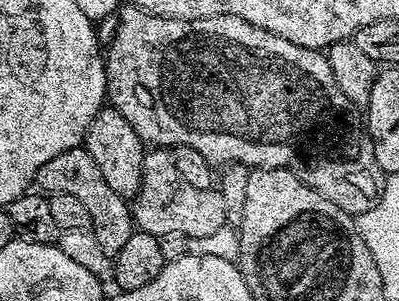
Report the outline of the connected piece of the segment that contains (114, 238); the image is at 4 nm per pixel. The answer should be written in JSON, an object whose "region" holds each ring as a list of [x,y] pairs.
{"region":[[[82,145],[66,149],[66,153],[58,153],[58,157],[46,161],[46,165],[38,169],[35,186],[48,195],[70,193],[78,197],[78,201],[82,201],[82,205],[85,206],[86,213],[90,213],[90,229],[98,240],[98,245],[110,257],[115,257],[124,248],[126,241],[130,241],[134,220],[129,200],[110,189],[108,182],[102,178],[102,172],[94,162],[94,157],[90,157],[90,153]]]}

